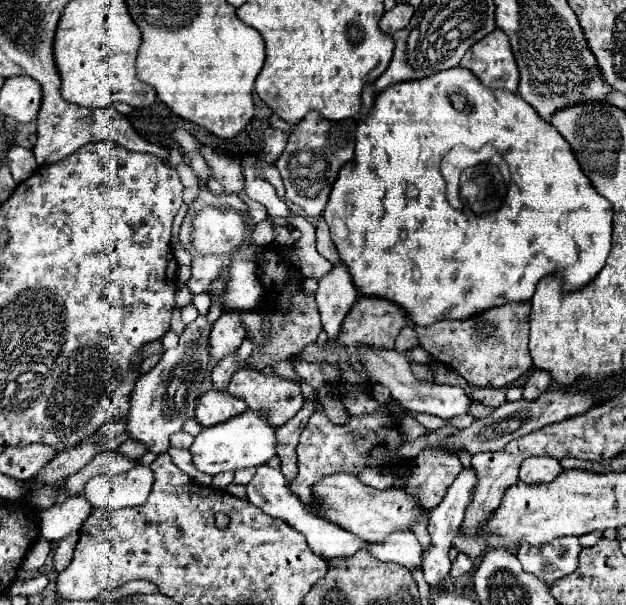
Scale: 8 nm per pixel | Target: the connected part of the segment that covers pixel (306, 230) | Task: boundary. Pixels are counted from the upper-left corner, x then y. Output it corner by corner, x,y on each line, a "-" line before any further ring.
293,215
291,225
303,233
299,239
299,261
301,261
303,277
319,279
319,275
329,273
333,265
325,257
321,257
315,249
315,227
301,215

